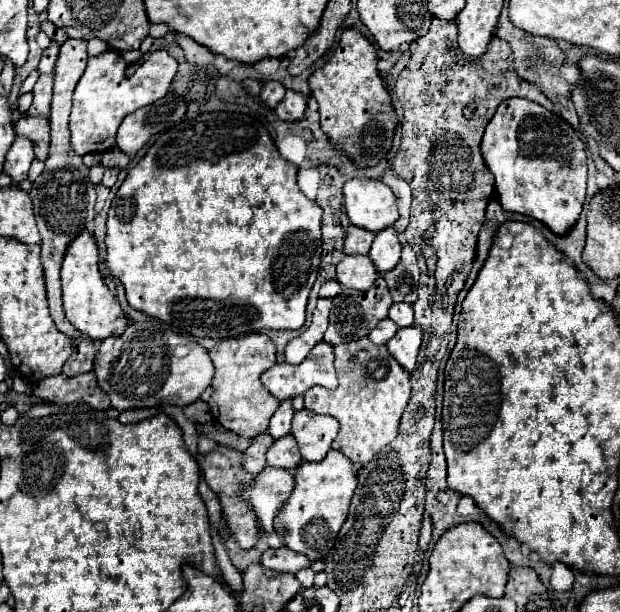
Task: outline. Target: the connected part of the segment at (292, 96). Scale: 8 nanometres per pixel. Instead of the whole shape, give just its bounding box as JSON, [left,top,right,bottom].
[274,91,308,123]

